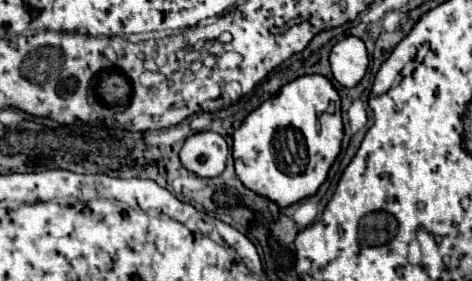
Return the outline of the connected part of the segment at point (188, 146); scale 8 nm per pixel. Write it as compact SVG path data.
M215 131L195 133L185 139L181 149L181 163L199 177L217 177L225 169L229 147Z

